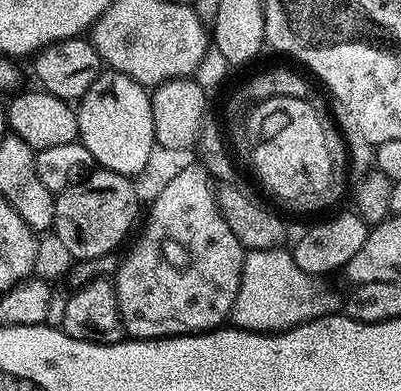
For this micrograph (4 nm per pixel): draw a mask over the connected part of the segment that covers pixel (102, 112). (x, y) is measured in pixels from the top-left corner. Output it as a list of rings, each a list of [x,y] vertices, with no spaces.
[[[113,71],[99,72],[97,79],[76,105],[78,132],[84,147],[103,169],[111,169],[131,179],[146,169],[150,152],[156,149],[154,120],[147,86],[128,75]]]

